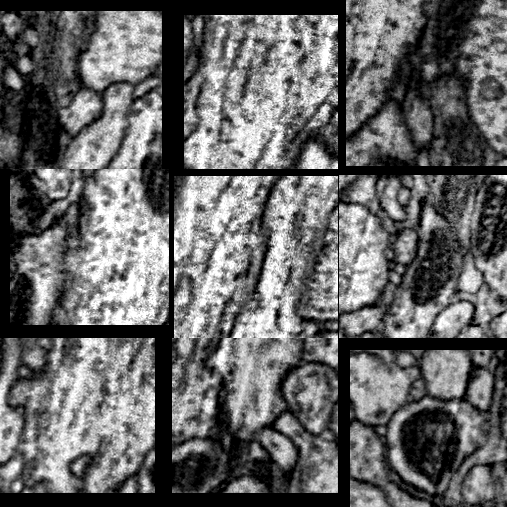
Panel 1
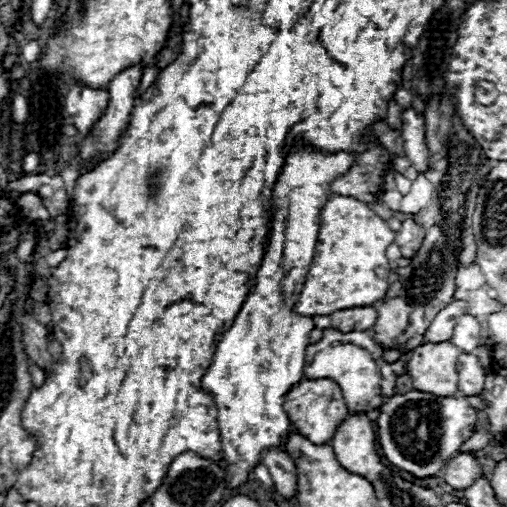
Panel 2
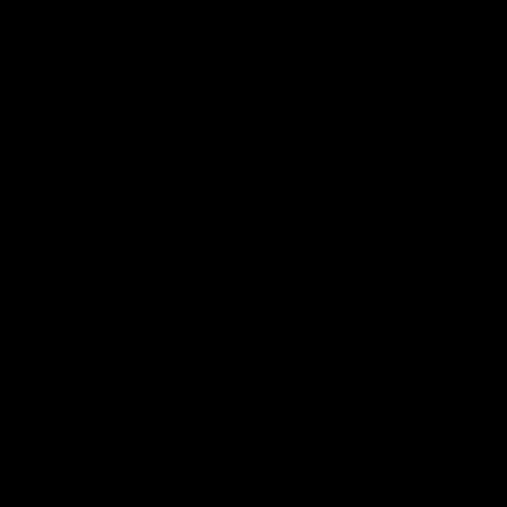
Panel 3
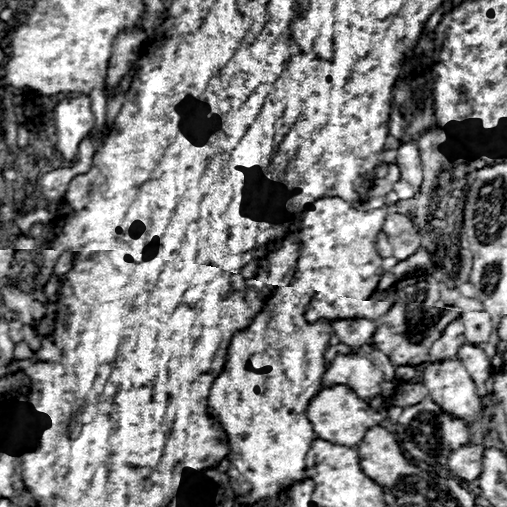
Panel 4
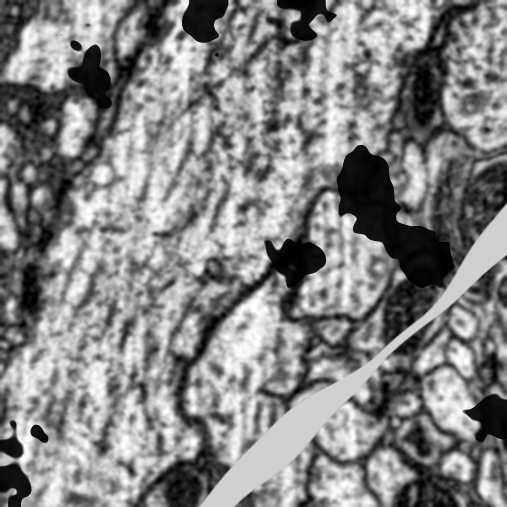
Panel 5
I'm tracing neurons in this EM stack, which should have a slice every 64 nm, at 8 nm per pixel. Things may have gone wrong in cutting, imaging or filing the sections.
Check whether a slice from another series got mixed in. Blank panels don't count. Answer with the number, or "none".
none

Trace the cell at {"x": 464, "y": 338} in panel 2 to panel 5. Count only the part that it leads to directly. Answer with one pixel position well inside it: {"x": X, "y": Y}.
{"x": 464, "y": 325}

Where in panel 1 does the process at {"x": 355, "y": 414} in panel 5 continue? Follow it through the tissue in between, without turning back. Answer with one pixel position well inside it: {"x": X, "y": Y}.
{"x": 311, "y": 391}

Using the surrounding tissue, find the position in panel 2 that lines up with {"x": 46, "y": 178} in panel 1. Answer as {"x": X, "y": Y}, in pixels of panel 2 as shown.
{"x": 36, "y": 191}

